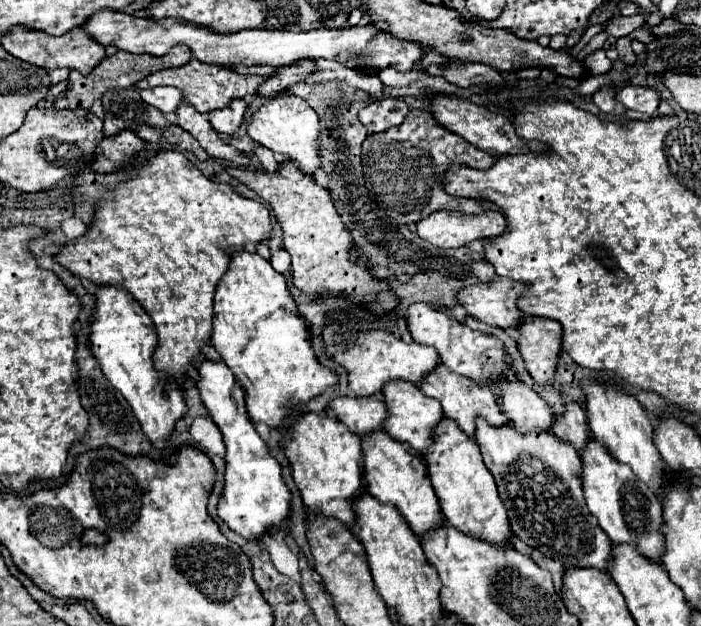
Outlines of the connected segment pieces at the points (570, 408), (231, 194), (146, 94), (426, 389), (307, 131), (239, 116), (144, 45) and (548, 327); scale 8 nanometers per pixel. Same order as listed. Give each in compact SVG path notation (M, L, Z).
M564 395L562 401L564 401L564 413L560 417L556 417L552 433L556 437L568 441L570 445L574 445L576 451L582 451L584 445L590 441L586 413L580 407L580 403L570 399L568 395Z
M158 151L142 163L136 175L114 189L104 191L94 205L94 217L88 231L72 241L58 245L54 259L78 279L94 285L118 285L146 309L158 333L154 365L172 377L184 375L186 367L200 353L200 345L210 341L212 299L220 277L228 269L228 249L266 241L272 233L270 211L260 203L246 199L228 183L214 183L202 175L180 151Z
M152 87L152 89L140 91L140 95L148 105L160 109L164 115L174 113L176 107L184 101L182 91L176 87Z
M438 363L438 367L432 369L432 371L424 377L424 381L420 383L420 389L422 389L424 395L438 399L440 405L442 405L444 415L450 417L450 419L454 419L454 421L460 425L460 429L462 429L466 435L470 435L470 437L474 437L474 421L476 421L476 417L484 417L484 419L490 421L492 425L504 425L504 423L508 423L508 421L506 421L506 415L500 411L500 407L498 407L498 403L496 403L496 397L494 397L494 393L490 391L490 387L478 385L476 381L472 381L472 379L468 379L468 377L450 373L450 369L448 369L446 365L442 365L442 363Z
M280 93L280 97L266 101L252 115L246 133L256 143L268 147L272 153L294 161L300 167L300 171L310 175L314 169L320 167L318 165L318 127L320 127L320 119L304 99L290 93Z
M234 99L230 101L230 105L226 105L224 109L214 109L208 113L208 119L212 123L212 127L216 129L216 133L220 135L232 135L238 131L238 127L242 125L244 119L244 111L246 111L246 103L244 99Z
M98 11L84 25L84 31L98 41L100 45L112 45L128 53L148 53L148 55L166 55L174 45L188 45L196 59L204 63L244 63L244 65L272 65L282 67L298 59L336 59L338 53L364 53L364 57L354 57L346 67L358 69L368 63L368 69L380 71L394 67L396 71L410 71L420 59L420 47L410 41L400 41L390 33L382 33L372 25L366 27L348 27L348 29L314 29L306 33L282 31L282 29L246 29L232 35L218 35L198 25L190 25L178 19L140 19L120 11Z
M522 317L518 323L520 339L518 351L524 359L526 371L536 383L546 383L556 373L556 363L560 355L562 325L552 319L542 317Z

